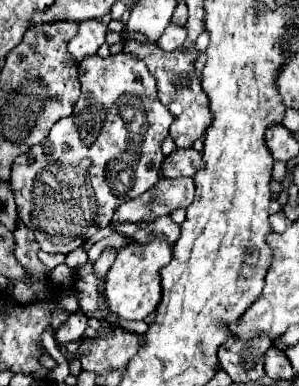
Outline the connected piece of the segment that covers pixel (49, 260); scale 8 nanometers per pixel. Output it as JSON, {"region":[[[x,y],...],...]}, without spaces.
{"region":[[[40,250],[39,252],[40,261],[47,267],[47,269],[51,270],[60,264],[65,263],[66,255],[64,254],[49,254]]]}

